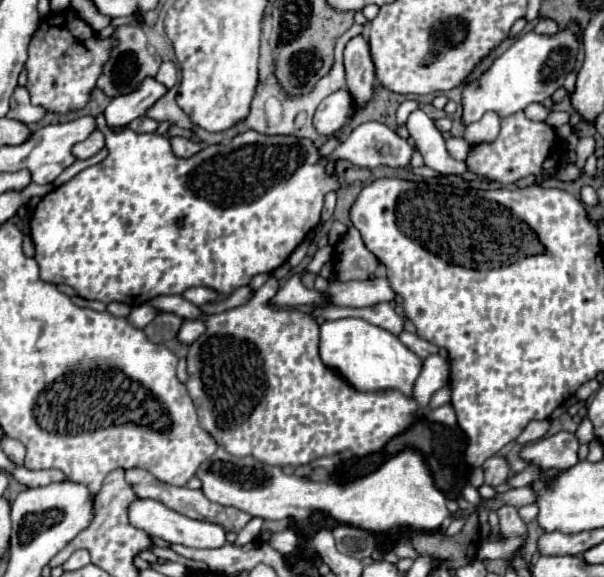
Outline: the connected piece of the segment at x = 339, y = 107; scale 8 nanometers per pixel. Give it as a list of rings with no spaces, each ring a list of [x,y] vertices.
[[[337,90],[317,106],[313,126],[317,134],[329,136],[333,130],[341,130],[341,126],[345,126],[345,118],[349,118],[349,92]]]

